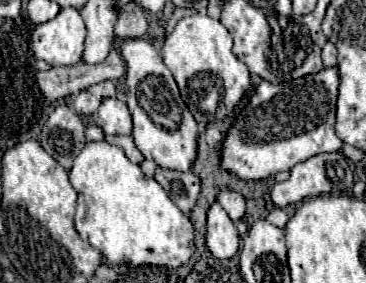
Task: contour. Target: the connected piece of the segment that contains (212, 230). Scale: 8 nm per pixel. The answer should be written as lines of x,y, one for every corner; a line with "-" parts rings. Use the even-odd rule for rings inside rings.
215,201
207,213
207,247
217,259
231,259
239,249
239,233
221,205

